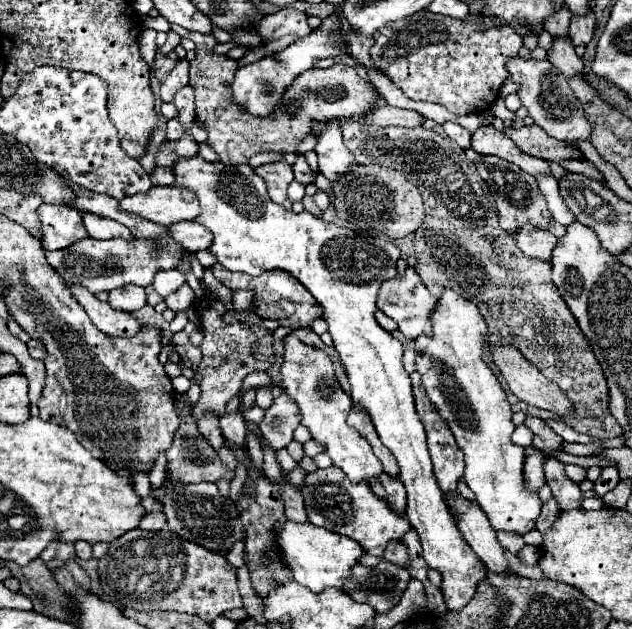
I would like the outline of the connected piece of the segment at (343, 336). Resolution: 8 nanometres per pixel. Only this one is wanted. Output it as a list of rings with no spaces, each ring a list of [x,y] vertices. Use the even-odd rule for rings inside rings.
[[[197,156],[197,158],[179,160],[173,166],[173,170],[175,170],[173,186],[189,188],[197,192],[197,198],[201,202],[201,214],[197,222],[213,232],[215,238],[213,238],[213,246],[209,248],[209,252],[217,256],[219,264],[223,264],[231,272],[245,272],[251,276],[259,276],[267,270],[289,272],[311,292],[311,296],[323,308],[323,320],[329,326],[329,334],[335,342],[335,348],[341,356],[341,362],[345,364],[345,370],[351,382],[353,404],[361,404],[361,408],[367,410],[381,442],[391,450],[391,454],[395,456],[399,464],[399,478],[407,488],[405,518],[411,522],[411,526],[419,534],[419,540],[423,546],[423,558],[429,568],[435,568],[443,576],[441,592],[443,592],[443,600],[447,602],[447,608],[449,610],[463,608],[473,598],[479,582],[483,582],[487,574],[485,574],[483,562],[473,554],[473,550],[469,550],[461,534],[457,534],[453,516],[449,514],[449,508],[445,508],[443,492],[437,486],[433,464],[427,452],[425,428],[415,412],[411,380],[402,364],[403,346],[393,334],[383,330],[373,318],[377,310],[375,306],[377,292],[383,282],[397,276],[397,262],[401,258],[401,250],[385,236],[363,236],[349,228],[341,228],[321,218],[315,218],[311,212],[303,210],[295,214],[293,210],[285,210],[281,204],[275,204],[269,198],[265,180],[257,176],[255,170],[247,164],[229,168],[221,162],[207,162]]]

